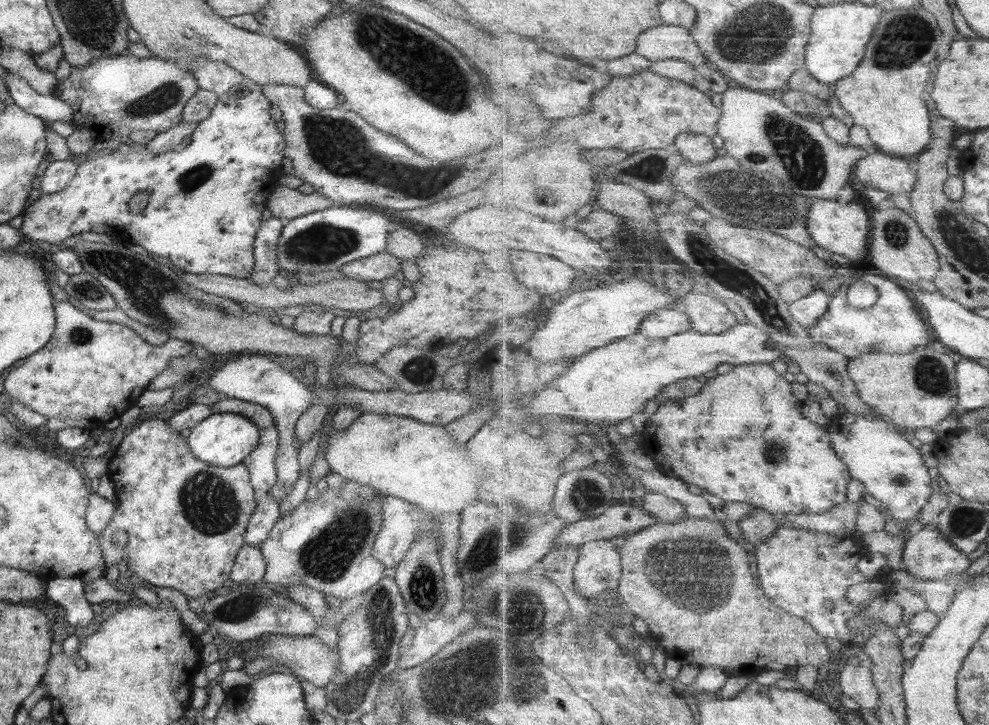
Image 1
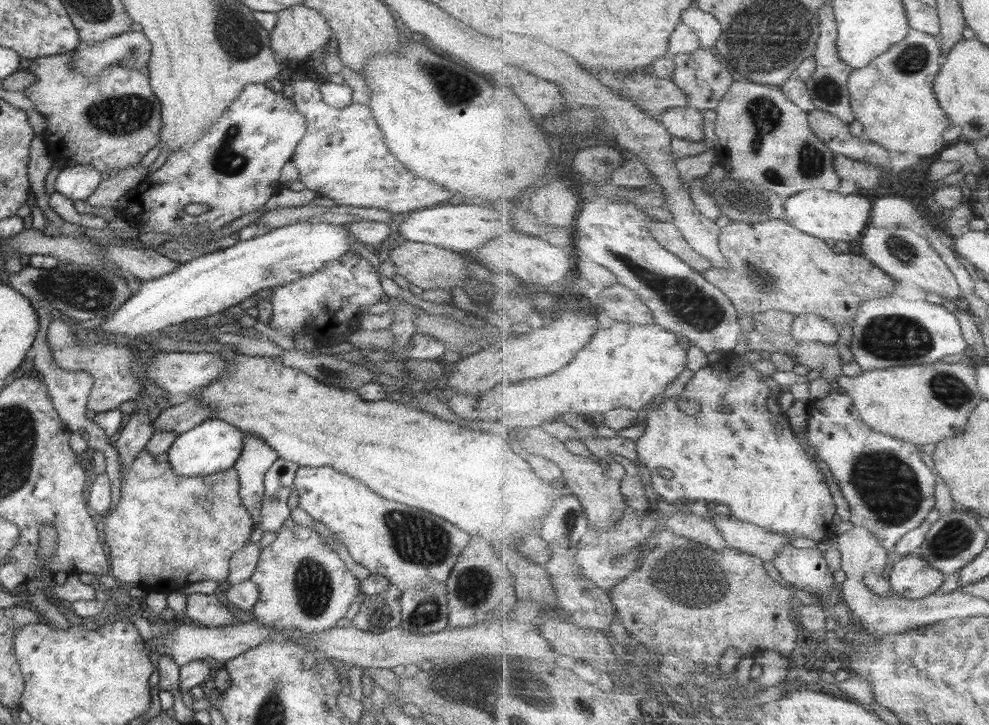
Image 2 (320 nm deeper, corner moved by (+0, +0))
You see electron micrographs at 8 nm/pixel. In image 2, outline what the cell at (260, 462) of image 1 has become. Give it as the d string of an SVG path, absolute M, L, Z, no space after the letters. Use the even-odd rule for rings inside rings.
M245 434L242 438L242 449L239 458L232 467L238 478L238 494L251 520L254 528L259 524L261 499L263 499L263 478L265 473L278 458L276 452L271 450L259 437Z

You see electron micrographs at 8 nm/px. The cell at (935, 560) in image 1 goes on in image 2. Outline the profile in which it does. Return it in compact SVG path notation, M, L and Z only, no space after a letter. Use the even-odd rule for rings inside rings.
M912 553L901 557L892 566L890 583L901 596L918 600L938 593L939 586L945 582L945 576L920 555Z

